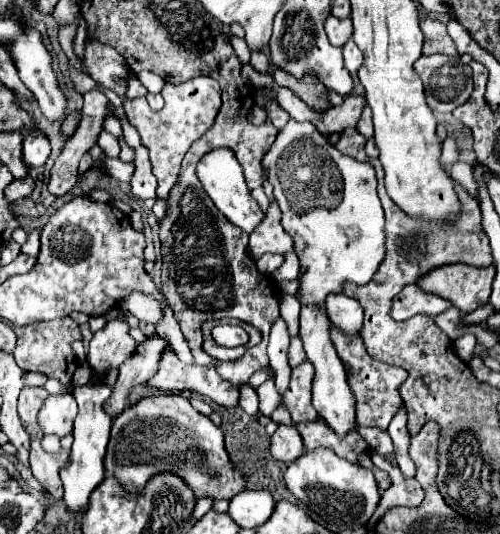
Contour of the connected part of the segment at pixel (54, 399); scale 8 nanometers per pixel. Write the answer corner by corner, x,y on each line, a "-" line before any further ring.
71,393
49,395
43,409
39,411
39,425
43,433
55,433
59,437
71,433
73,419
77,415
77,403

